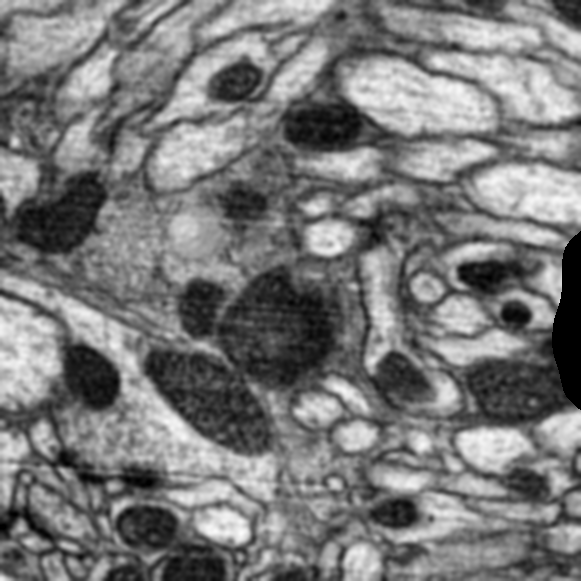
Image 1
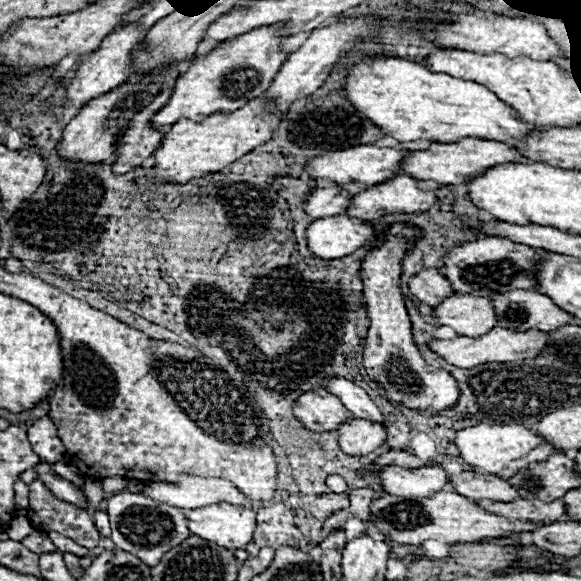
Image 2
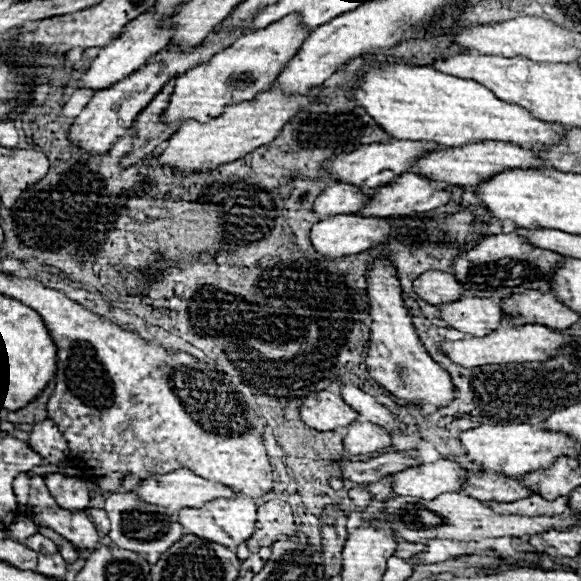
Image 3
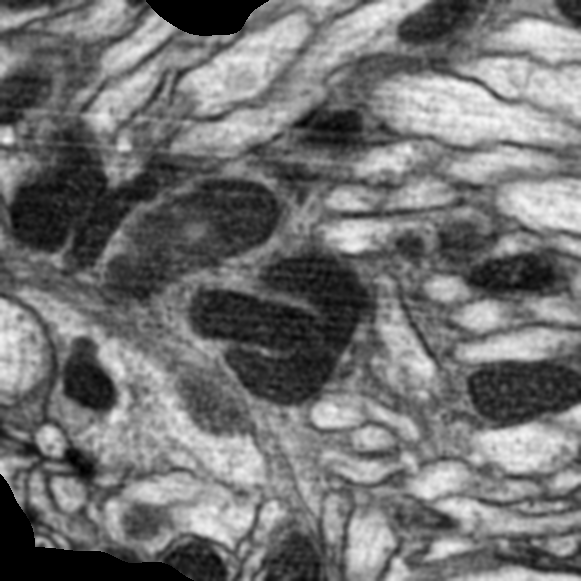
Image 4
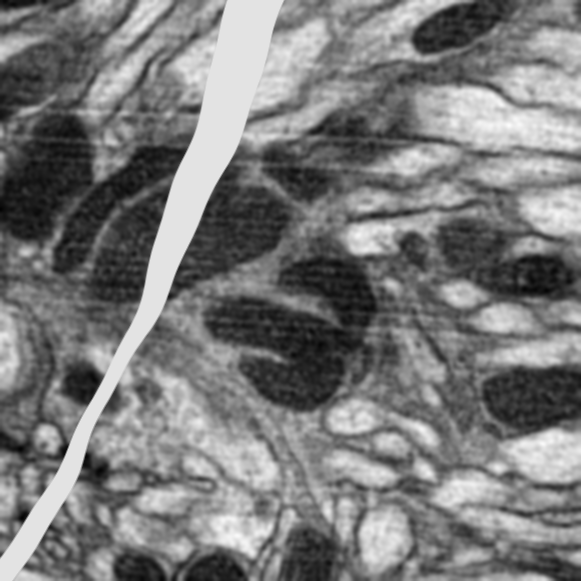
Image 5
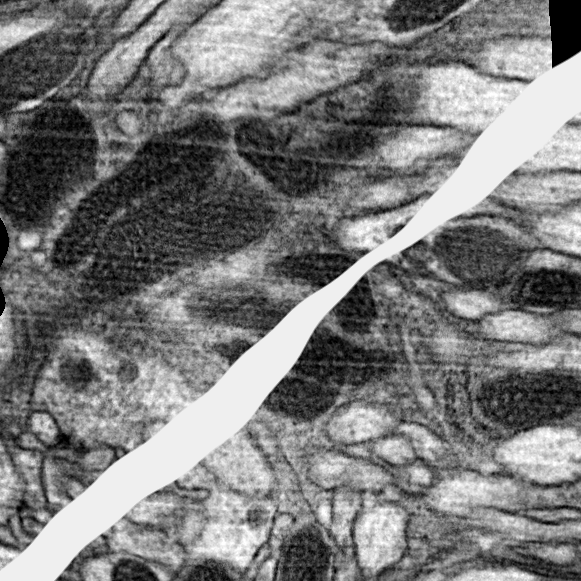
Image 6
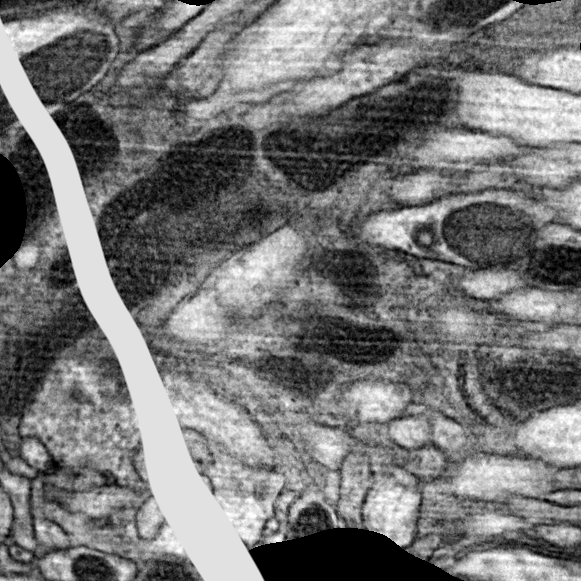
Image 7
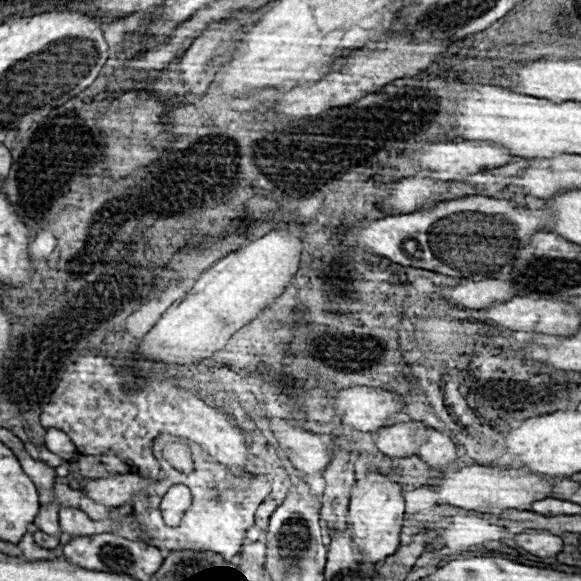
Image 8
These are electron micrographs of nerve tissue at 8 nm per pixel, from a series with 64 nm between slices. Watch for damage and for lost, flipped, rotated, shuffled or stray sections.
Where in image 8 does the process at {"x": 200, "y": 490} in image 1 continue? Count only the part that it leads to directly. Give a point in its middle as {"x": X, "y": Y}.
{"x": 113, "y": 491}

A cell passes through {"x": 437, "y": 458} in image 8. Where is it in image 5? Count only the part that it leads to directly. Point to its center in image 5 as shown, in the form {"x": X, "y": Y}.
{"x": 425, "y": 436}

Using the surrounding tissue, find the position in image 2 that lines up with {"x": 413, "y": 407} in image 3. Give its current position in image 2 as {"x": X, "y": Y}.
{"x": 413, "y": 407}

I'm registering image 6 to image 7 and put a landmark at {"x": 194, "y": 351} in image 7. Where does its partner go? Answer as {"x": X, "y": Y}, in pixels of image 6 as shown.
{"x": 172, "y": 341}

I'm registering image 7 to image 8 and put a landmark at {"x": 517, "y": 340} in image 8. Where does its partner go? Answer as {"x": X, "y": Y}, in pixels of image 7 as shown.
{"x": 537, "y": 330}

